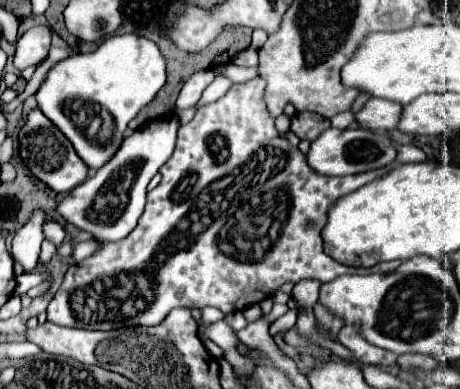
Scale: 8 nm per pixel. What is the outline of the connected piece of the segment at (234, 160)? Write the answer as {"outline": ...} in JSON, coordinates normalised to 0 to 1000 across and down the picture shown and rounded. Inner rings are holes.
{"outline":[[[550,201],[541,211],[528,211],[528,216],[507,216],[502,231],[476,252],[472,262],[459,262],[459,267],[446,267],[437,272],[420,308],[407,314],[402,324],[389,329],[385,339],[385,370],[380,370],[380,391],[376,401],[350,427],[350,468],[341,473],[337,488],[328,488],[320,499],[320,530],[315,530],[315,545],[298,576],[298,586],[263,622],[233,622],[224,627],[224,638],[215,648],[207,648],[198,663],[172,674],[167,689],[150,689],[146,704],[141,704],[141,720],[133,730],[133,740],[120,751],[115,771],[107,776],[102,787],[102,823],[107,828],[120,828],[128,838],[150,838],[150,843],[185,843],[185,848],[250,848],[259,843],[263,833],[276,843],[276,838],[341,838],[346,828],[359,823],[359,812],[376,797],[376,792],[446,792],[446,787],[467,787],[476,792],[485,807],[498,807],[498,802],[515,802],[515,797],[533,797],[537,787],[546,781],[559,781],[576,766],[585,766],[593,756],[593,746],[611,740],[615,730],[624,725],[637,725],[646,730],[650,720],[667,720],[667,715],[680,715],[680,720],[693,720],[693,725],[720,725],[724,715],[741,710],[741,704],[815,704],[815,699],[828,699],[828,704],[846,704],[854,694],[867,689],[872,668],[850,668],[850,674],[828,674],[811,689],[767,689],[767,684],[750,684],[750,679],[737,679],[728,668],[720,668],[707,648],[702,648],[702,617],[698,617],[698,586],[707,581],[707,555],[711,555],[711,540],[715,530],[737,514],[741,504],[776,488],[780,478],[807,468],[815,452],[828,452],[833,442],[846,442],[850,432],[837,432],[837,437],[820,437],[820,442],[798,442],[798,447],[785,447],[785,452],[698,452],[698,447],[685,447],[676,442],[680,432],[672,432],[667,422],[667,406],[663,396],[654,396],[654,386],[646,380],[650,370],[650,355],[637,344],[637,339],[624,339],[624,344],[607,344],[598,334],[598,308],[589,303],[589,293],[580,288],[576,278],[576,262],[572,262],[572,237],[576,237],[576,206],[567,201]],[[511,442],[511,468],[507,468],[507,483],[502,483],[502,514],[459,514],[454,504],[441,509],[441,499],[450,494],[454,499],[454,478],[467,473],[472,463],[485,463],[493,452],[502,452]],[[489,571],[493,571],[493,643],[480,632],[485,627],[485,602],[489,602]],[[320,684],[320,720],[315,715],[289,715],[293,699],[311,694]]]}

